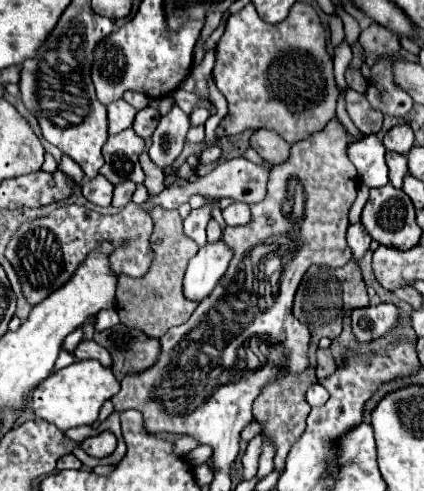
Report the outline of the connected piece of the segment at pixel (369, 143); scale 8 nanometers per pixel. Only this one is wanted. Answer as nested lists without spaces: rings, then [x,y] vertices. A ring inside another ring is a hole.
[[[366,135],[364,139],[348,145],[348,157],[358,169],[360,181],[368,189],[376,189],[388,183],[388,167],[384,161],[384,145],[376,135]]]

